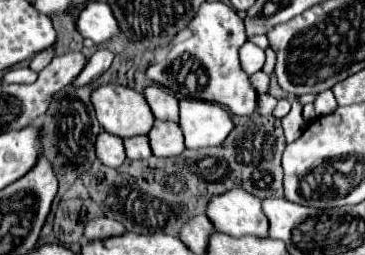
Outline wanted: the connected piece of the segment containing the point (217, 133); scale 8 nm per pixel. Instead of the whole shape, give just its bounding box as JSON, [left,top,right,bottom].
[179,99,235,147]

